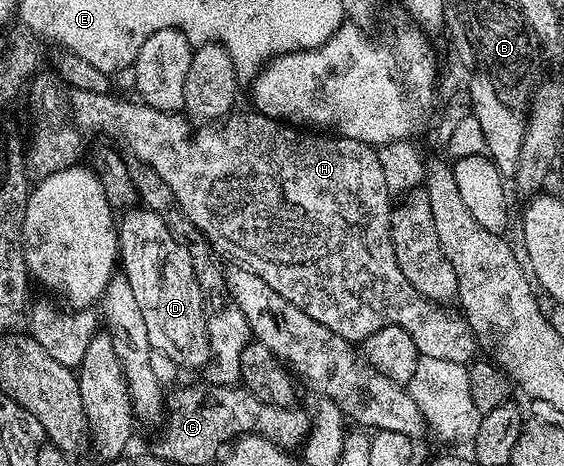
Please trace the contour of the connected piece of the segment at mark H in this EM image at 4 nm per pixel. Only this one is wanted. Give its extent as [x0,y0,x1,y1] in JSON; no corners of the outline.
[68,90,479,365]

